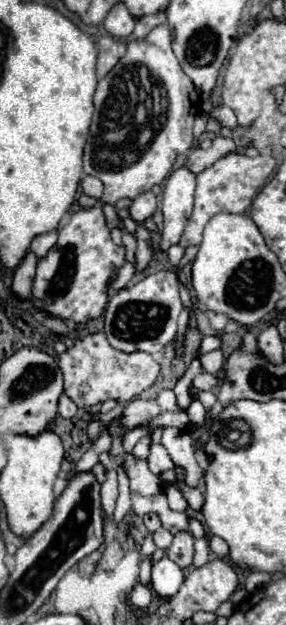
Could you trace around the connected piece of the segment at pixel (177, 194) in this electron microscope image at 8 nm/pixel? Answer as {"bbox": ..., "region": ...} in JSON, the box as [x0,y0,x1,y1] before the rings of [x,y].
{"bbox":[161,166,195,250],"region":[[[185,166],[175,168],[163,186],[163,202],[161,202],[165,218],[165,228],[161,234],[163,250],[179,242],[181,232],[191,216],[193,192],[195,192],[195,174]]]}

